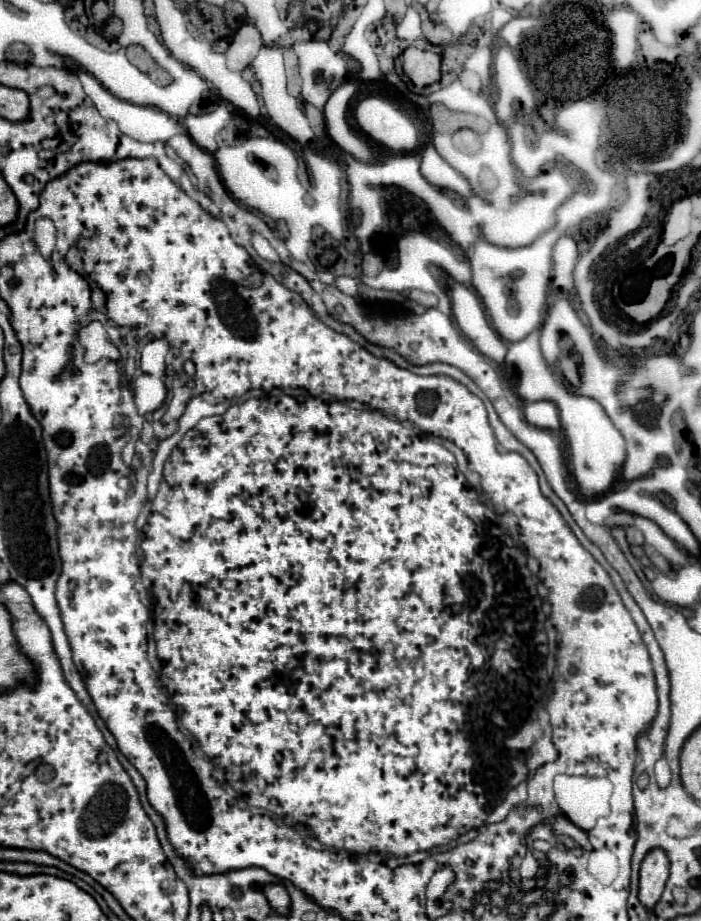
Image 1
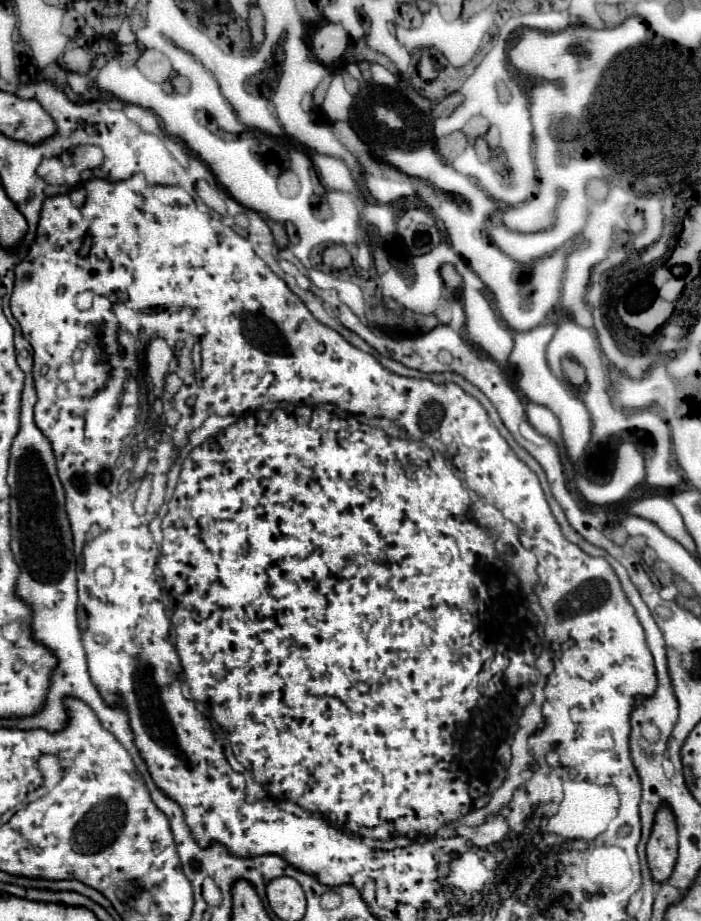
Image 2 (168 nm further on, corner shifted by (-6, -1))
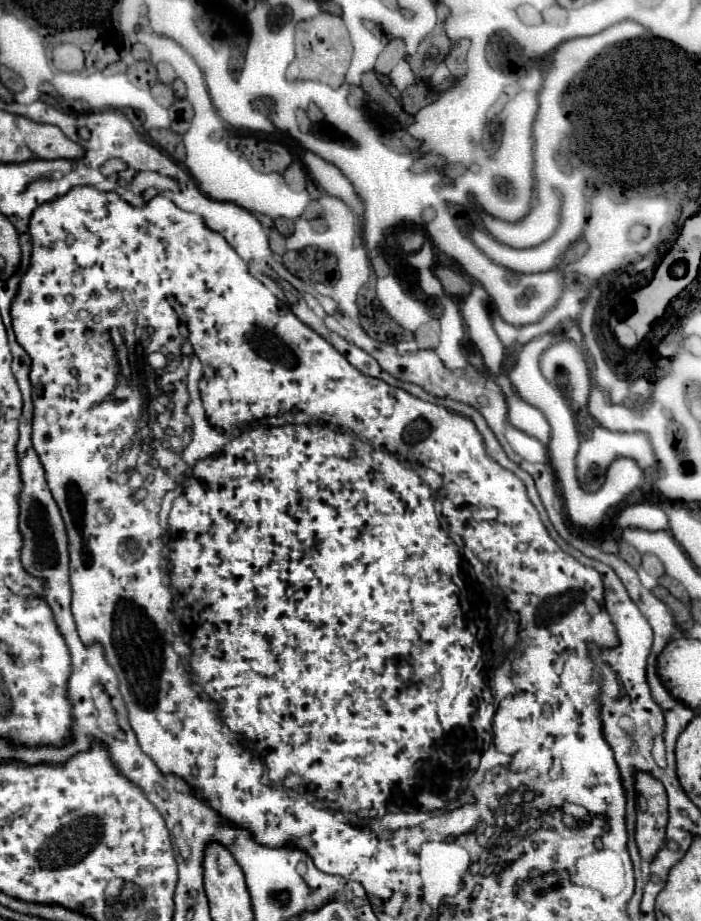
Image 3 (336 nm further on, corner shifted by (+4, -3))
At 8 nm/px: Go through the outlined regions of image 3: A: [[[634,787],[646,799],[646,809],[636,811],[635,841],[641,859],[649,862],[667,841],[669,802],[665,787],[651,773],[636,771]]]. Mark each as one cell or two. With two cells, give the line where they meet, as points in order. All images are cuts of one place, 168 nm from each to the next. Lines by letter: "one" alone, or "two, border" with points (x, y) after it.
A: one

